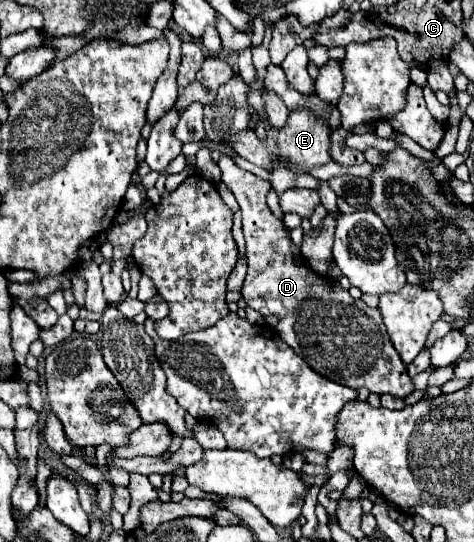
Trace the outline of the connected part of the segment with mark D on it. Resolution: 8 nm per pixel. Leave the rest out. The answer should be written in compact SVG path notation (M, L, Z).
M222 156L218 162L222 182L236 196L242 212L242 228L248 250L248 274L242 286L242 298L262 316L276 316L278 336L304 358L318 374L346 384L348 388L368 388L376 394L406 398L414 384L406 374L406 364L396 354L382 314L378 308L354 300L336 280L316 274L304 260L296 260L290 250L290 234L266 204L270 184L238 168L232 158Z

